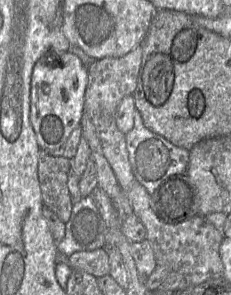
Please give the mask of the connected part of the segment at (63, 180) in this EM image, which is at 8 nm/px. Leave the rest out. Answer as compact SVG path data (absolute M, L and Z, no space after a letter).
M40 149L38 180L44 206L52 210L65 224L71 216L73 200L68 189L71 160L54 157Z

